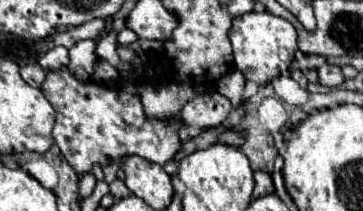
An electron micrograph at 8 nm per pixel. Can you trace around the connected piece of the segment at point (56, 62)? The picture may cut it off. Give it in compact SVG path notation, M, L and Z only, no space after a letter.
M56 46L52 50L48 50L42 58L40 58L40 66L44 70L58 70L58 68L66 68L68 66L68 50L64 46Z

